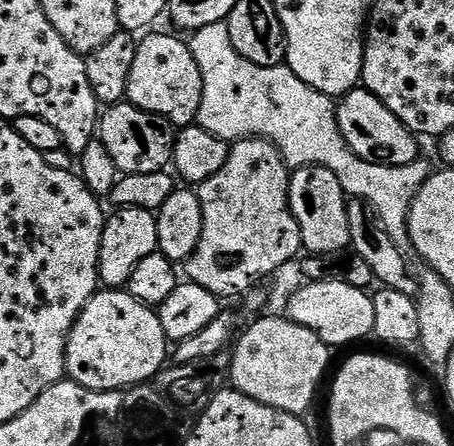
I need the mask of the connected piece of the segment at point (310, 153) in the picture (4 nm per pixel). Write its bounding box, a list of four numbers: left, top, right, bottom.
[188,22,432,247]

